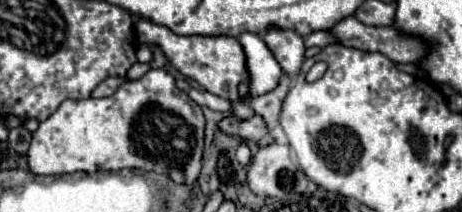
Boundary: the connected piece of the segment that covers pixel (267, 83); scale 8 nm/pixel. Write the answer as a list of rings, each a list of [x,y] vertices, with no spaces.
[[[243,33],[239,37],[239,43],[245,51],[247,59],[247,85],[249,85],[249,97],[259,97],[269,91],[273,91],[279,85],[279,79],[283,75],[283,69],[263,43],[261,35],[257,33]]]

